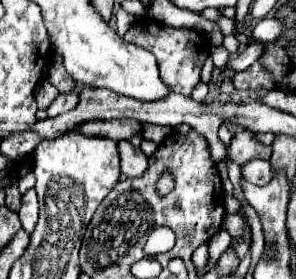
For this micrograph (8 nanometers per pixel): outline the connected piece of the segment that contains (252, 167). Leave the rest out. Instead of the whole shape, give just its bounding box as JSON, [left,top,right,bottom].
[240,159,272,185]

